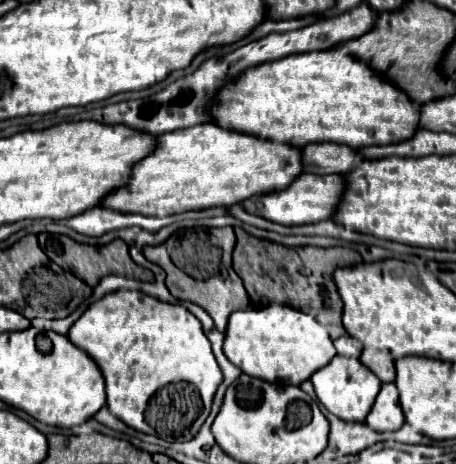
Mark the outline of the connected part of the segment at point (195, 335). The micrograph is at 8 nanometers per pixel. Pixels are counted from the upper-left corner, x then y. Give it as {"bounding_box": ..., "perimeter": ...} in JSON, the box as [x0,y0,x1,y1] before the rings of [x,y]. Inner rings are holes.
{"bounding_box":[68,290,222,434],"perimeter":[[[118,290],[94,302],[74,322],[68,338],[94,358],[106,380],[110,412],[130,428],[144,434],[156,434],[156,430],[144,422],[146,404],[160,388],[176,382],[198,388],[202,400],[200,414],[204,412],[204,416],[196,416],[196,432],[208,418],[214,394],[222,384],[222,372],[202,332],[202,324],[184,306],[166,304],[142,292]]]}

